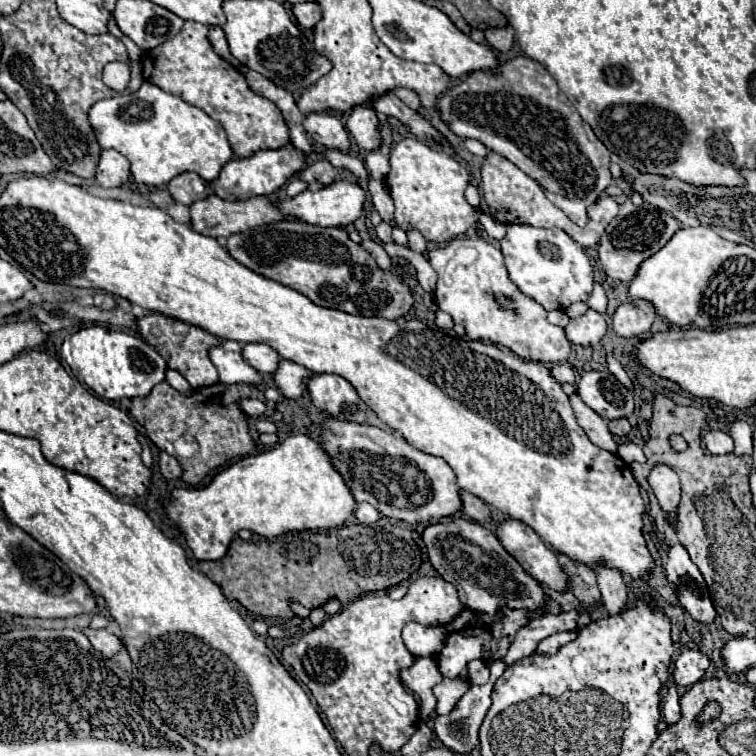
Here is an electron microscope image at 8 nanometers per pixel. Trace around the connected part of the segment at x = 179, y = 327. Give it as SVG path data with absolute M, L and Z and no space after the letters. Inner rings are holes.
M152 312L150 316L138 318L138 332L142 334L142 338L150 346L158 348L158 352L166 360L166 364L170 368L178 370L190 382L192 388L202 388L206 384L216 384L218 382L218 372L208 358L208 348L212 348L214 344L220 344L222 342L220 338L208 334L206 330L202 330L198 326L190 326L186 322L180 322L176 318L156 314L156 312Z

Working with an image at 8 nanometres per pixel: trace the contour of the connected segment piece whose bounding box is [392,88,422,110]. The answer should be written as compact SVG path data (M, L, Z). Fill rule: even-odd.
M394 88L392 90L404 104L408 104L410 108L414 108L414 110L418 110L422 104L420 104L420 96L414 92L414 90L408 90L408 88Z

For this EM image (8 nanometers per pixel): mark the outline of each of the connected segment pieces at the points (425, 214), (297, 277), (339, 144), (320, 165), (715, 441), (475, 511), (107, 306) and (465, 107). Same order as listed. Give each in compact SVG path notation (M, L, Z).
M414 136L400 140L392 148L386 186L396 206L396 222L404 230L408 226L418 228L426 240L432 240L436 244L462 236L472 224L478 222L482 214L464 198L464 190L468 186L468 172L438 146L430 146Z
M280 220L280 222L266 224L266 226L256 226L248 232L242 232L242 234L232 234L228 238L226 250L230 252L230 256L234 260L244 264L246 268L302 292L318 306L336 308L336 310L350 312L356 316L382 316L388 320L398 320L414 304L412 292L404 284L404 280L392 270L390 272L380 270L376 266L374 258L360 244L352 242L348 238L346 230L342 230L342 228L322 228L322 226L312 226L306 222Z
M308 114L304 118L304 128L312 136L314 142L322 144L328 150L340 150L348 152L350 150L350 136L344 124L332 116L332 114Z
M318 160L314 164L308 164L302 172L300 172L300 180L304 182L320 182L320 184L332 184L336 180L338 172L336 168L328 162L328 160Z
M710 430L704 436L704 444L712 454L728 454L734 448L732 438L722 430Z
M460 490L460 500L462 500L464 514L470 520L476 520L476 522L490 522L492 520L488 506L478 496L474 496L474 494L466 492L466 490Z
M98 292L98 294L94 294L94 306L102 308L102 310L114 310L116 308L116 300L108 292Z
M520 56L508 62L502 62L500 72L474 72L456 88L440 96L440 116L450 126L450 130L460 138L474 138L482 142L488 150L500 154L518 166L524 174L534 178L546 198L556 204L574 224L586 226L590 216L588 208L600 198L604 188L612 182L610 174L610 152L596 138L588 122L584 122L576 106L568 96L558 88L550 72L536 60Z

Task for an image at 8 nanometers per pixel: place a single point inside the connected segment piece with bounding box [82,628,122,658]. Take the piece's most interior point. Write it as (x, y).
(108, 643)

